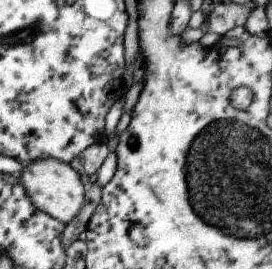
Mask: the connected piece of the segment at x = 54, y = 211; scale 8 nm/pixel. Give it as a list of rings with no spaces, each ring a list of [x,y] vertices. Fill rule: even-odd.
[[[54,158],[26,162],[22,165],[19,177],[25,196],[28,196],[31,204],[38,211],[49,215],[64,225],[77,215],[84,203],[87,189],[83,187],[80,176],[67,163]]]

